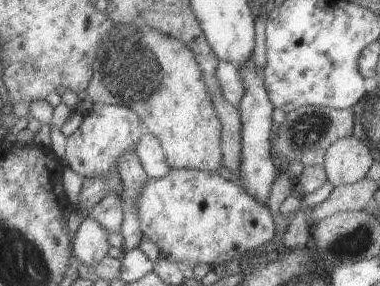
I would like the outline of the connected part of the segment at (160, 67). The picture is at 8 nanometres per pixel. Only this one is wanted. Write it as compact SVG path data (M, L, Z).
M115 24L105 35L94 64L94 75L86 91L87 98L93 103L123 105L135 111L147 131L159 139L166 163L171 168L215 174L224 166L222 124L207 92L195 55L180 40L152 28L140 31L134 26Z

